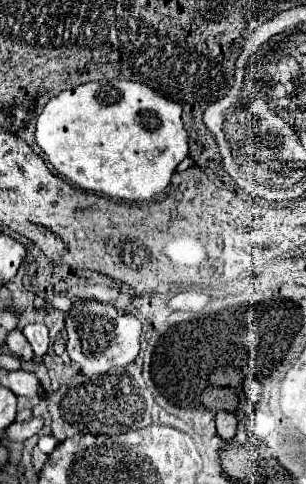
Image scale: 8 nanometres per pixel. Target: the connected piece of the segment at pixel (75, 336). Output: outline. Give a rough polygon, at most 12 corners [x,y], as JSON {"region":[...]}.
{"region":[[99,301],[65,315],[67,353],[83,375],[139,355],[141,321]]}

